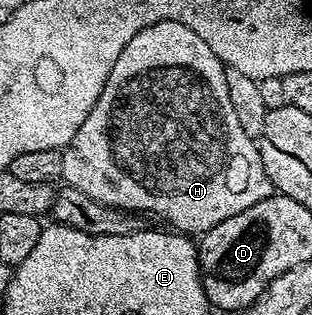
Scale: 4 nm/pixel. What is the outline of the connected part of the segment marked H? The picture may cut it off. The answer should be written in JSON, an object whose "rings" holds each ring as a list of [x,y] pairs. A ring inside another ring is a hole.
{"rings":[[[160,20],[157,24],[146,26],[130,42],[126,42],[126,50],[118,54],[118,62],[114,62],[114,70],[110,70],[110,78],[106,86],[102,86],[102,94],[98,94],[98,102],[94,102],[94,110],[86,114],[86,122],[78,126],[78,134],[63,149],[62,177],[63,183],[70,188],[82,190],[82,194],[90,194],[94,202],[102,202],[108,208],[120,208],[123,212],[138,212],[147,214],[149,217],[157,216],[160,220],[165,220],[169,229],[180,234],[203,234],[218,222],[226,222],[234,214],[242,214],[246,206],[254,206],[254,202],[262,202],[262,198],[273,195],[274,189],[266,170],[262,166],[262,158],[257,141],[246,130],[242,130],[242,122],[238,122],[238,114],[234,114],[234,105],[230,103],[230,90],[226,90],[225,65],[210,50],[190,26],[182,26],[182,22],[170,22]]]}

